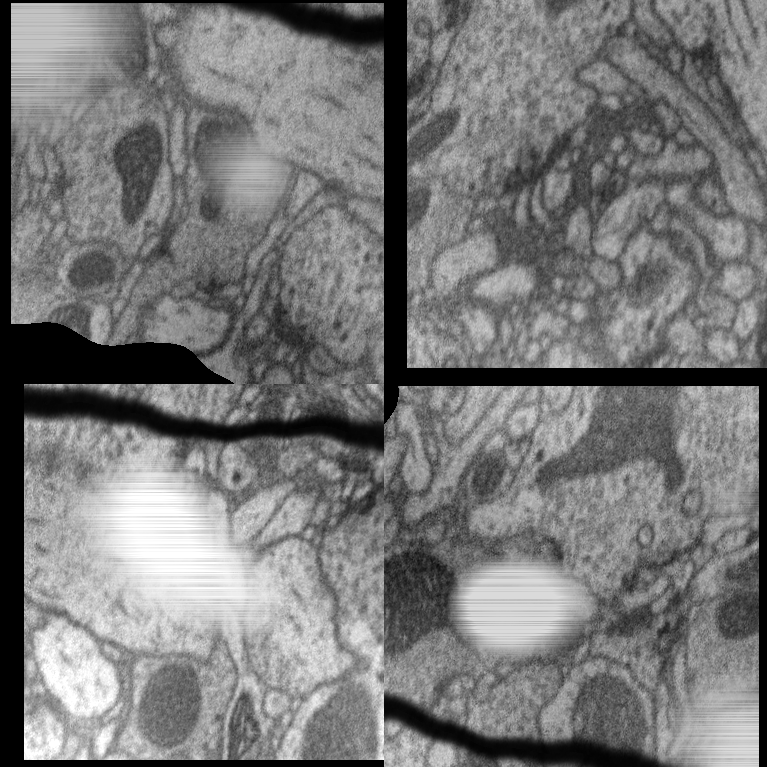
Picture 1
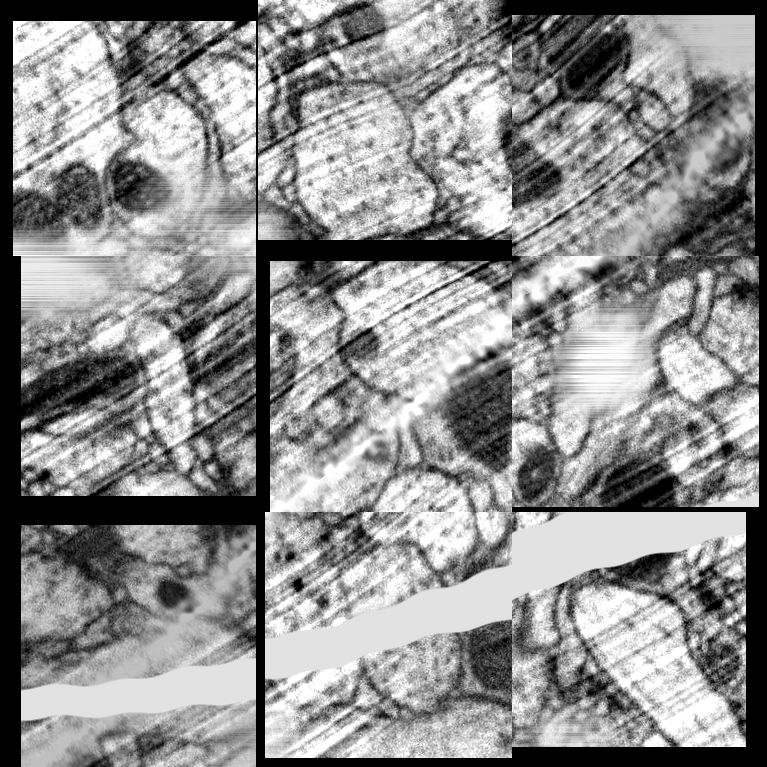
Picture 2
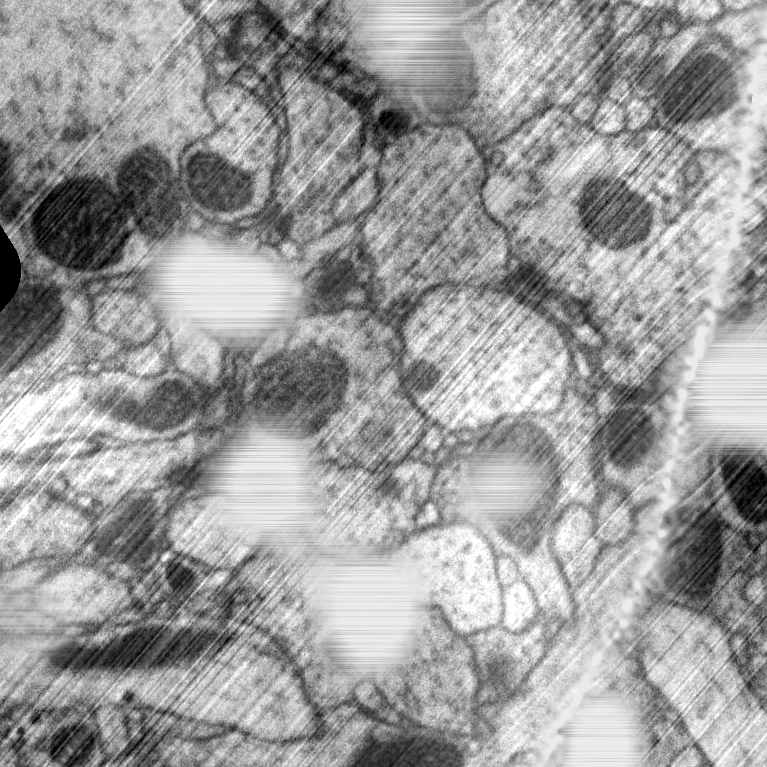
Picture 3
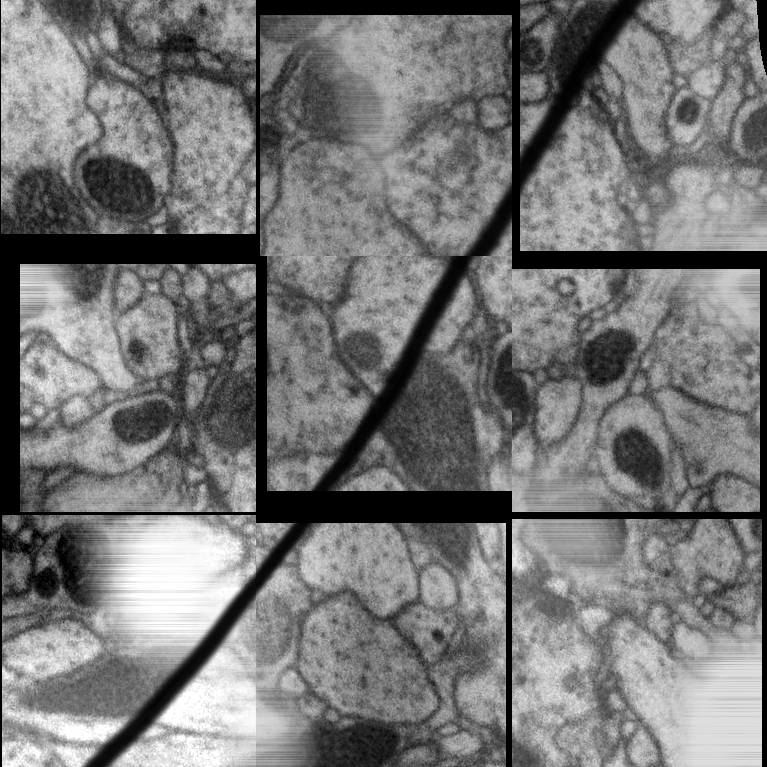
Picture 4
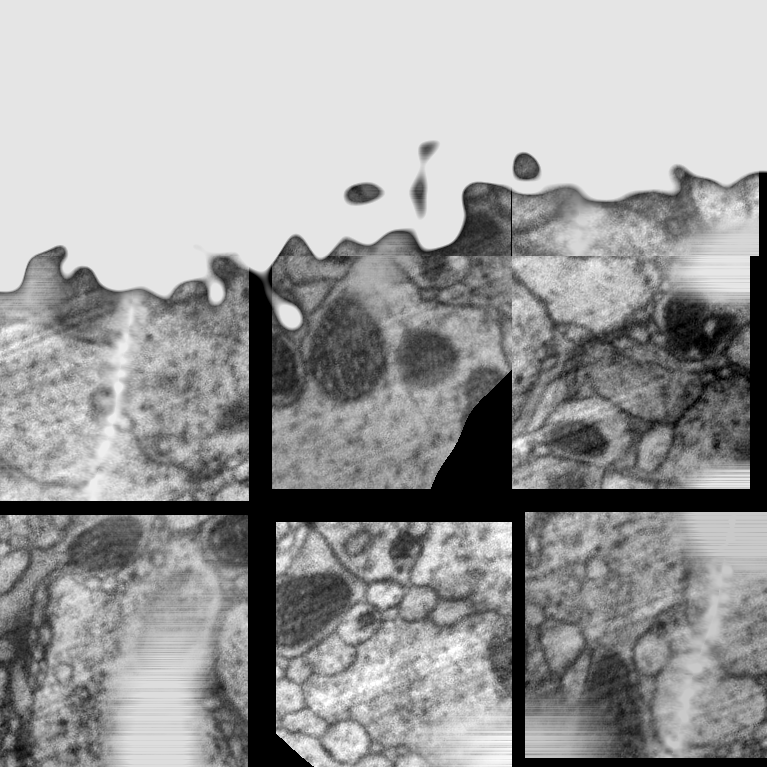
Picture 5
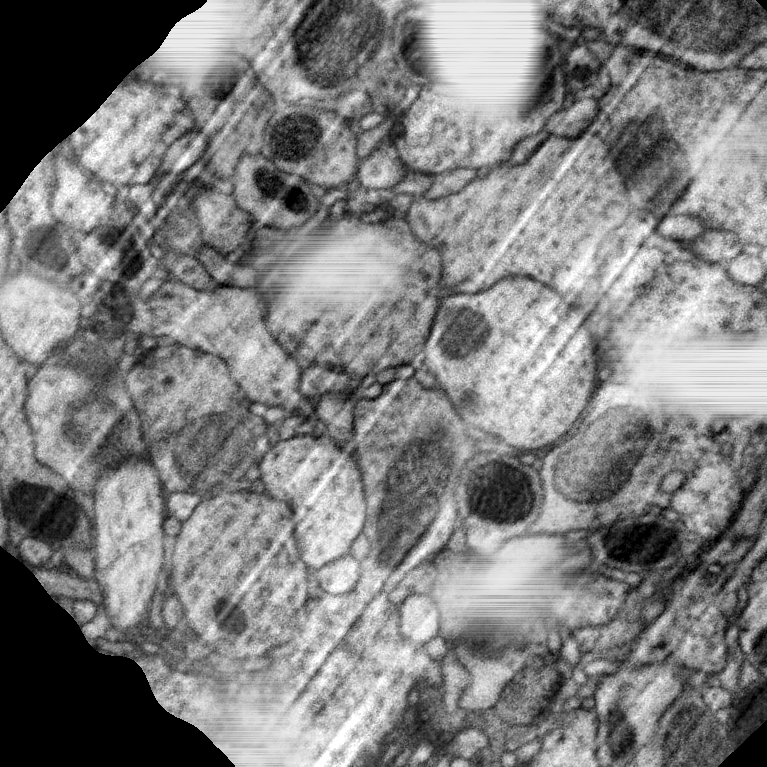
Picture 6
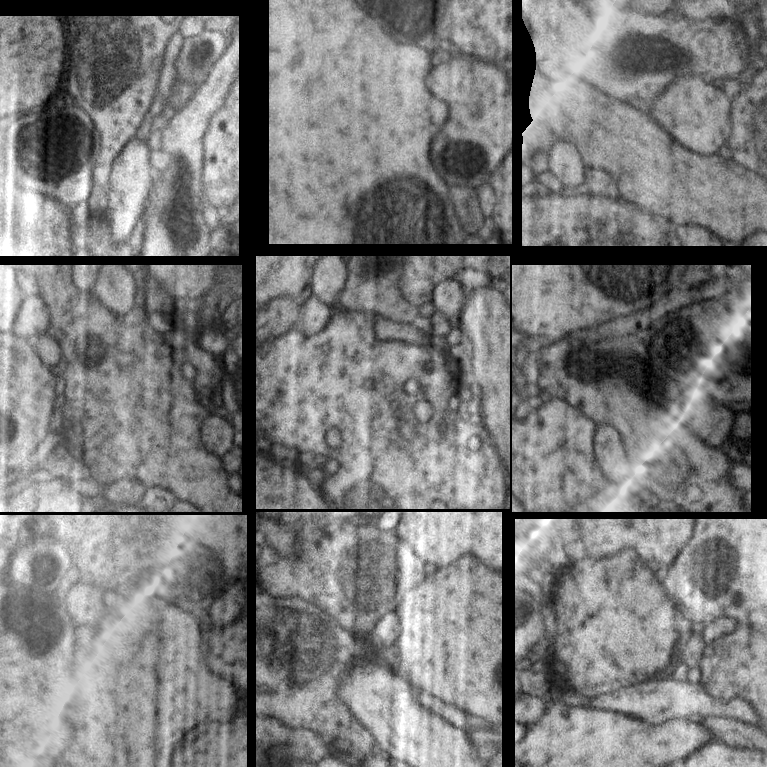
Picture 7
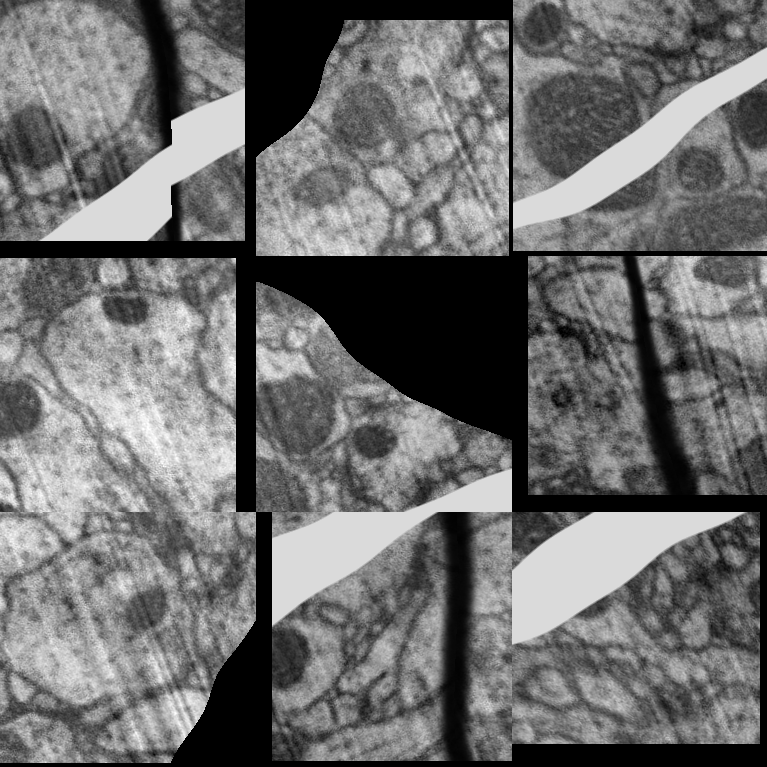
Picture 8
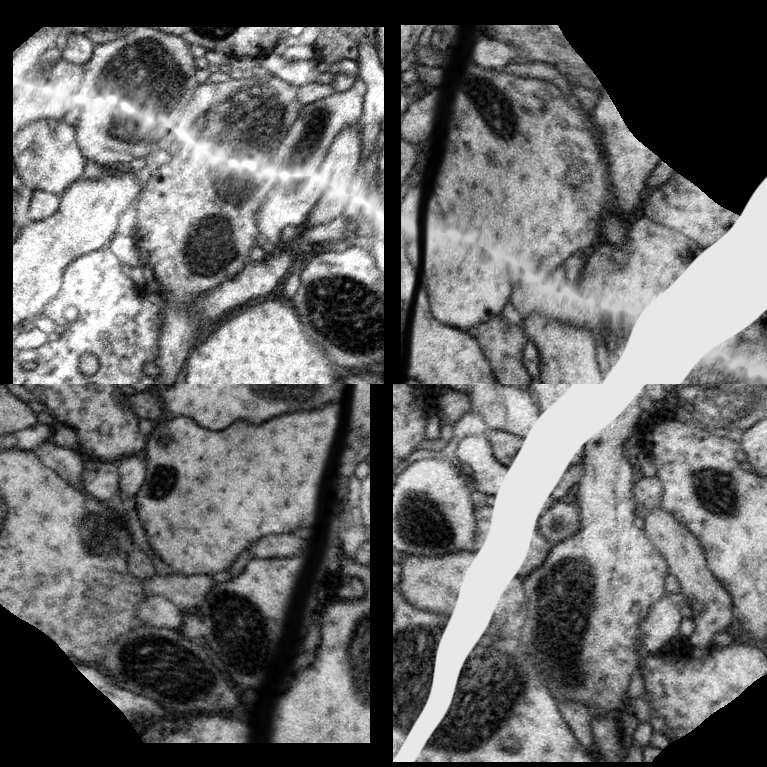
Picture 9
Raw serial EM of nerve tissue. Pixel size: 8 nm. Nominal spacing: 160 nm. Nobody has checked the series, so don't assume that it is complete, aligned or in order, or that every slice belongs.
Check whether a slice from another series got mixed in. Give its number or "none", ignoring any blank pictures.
1

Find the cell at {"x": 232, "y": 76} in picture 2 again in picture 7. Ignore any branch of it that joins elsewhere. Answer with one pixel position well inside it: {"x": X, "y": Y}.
{"x": 9, "y": 717}

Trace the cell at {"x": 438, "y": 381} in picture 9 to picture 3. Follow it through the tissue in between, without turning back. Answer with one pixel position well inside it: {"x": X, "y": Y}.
{"x": 216, "y": 530}

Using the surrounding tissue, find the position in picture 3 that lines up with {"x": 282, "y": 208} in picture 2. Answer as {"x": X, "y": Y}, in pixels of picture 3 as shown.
{"x": 357, "y": 253}

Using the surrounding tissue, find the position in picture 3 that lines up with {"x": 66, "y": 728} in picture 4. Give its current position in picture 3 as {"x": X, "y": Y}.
{"x": 96, "y": 685}

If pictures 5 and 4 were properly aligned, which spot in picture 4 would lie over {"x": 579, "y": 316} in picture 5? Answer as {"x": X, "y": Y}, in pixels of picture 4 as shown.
{"x": 188, "y": 522}

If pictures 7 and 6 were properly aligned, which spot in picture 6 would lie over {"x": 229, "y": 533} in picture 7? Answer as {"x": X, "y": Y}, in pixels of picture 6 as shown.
{"x": 716, "y": 187}

